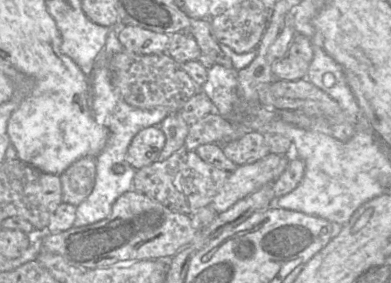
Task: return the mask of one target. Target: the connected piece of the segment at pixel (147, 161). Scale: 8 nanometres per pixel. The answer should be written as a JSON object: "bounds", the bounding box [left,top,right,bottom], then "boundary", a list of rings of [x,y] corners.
{"bounds":[127,126,165,170],"boundary":[[[150,126],[140,130],[128,147],[127,162],[136,170],[156,162],[165,141],[165,134],[160,126]]]}

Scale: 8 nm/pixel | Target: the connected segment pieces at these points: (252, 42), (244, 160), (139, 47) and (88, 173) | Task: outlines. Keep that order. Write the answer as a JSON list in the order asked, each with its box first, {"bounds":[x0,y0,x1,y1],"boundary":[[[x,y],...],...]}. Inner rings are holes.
[{"bounds":[210,3,268,54],"boundary":[[[244,3],[210,19],[217,41],[238,54],[257,48],[268,22],[268,12]]]},{"bounds":[220,130,270,166],"boundary":[[[249,130],[238,139],[220,144],[225,156],[237,166],[256,162],[270,153],[265,135]]]},{"bounds":[118,25,170,55],"boundary":[[[128,25],[118,33],[125,51],[138,55],[167,53],[170,35]]]},{"bounds":[61,156,96,206],"boundary":[[[86,156],[71,164],[61,175],[62,202],[78,206],[91,193],[96,176],[96,157]]]}]

